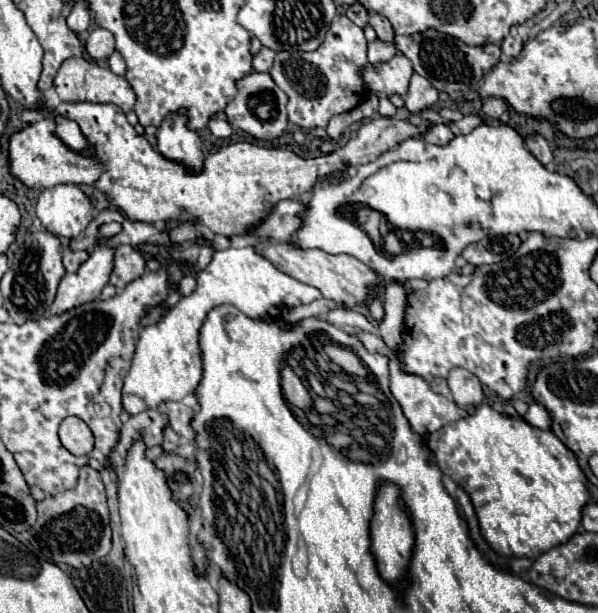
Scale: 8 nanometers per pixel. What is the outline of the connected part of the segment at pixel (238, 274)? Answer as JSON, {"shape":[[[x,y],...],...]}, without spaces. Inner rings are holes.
{"shape":[[[241,235],[224,237],[223,251],[215,251],[213,261],[205,271],[199,273],[197,289],[189,297],[181,297],[181,301],[173,309],[169,309],[157,325],[143,329],[137,341],[131,371],[125,377],[123,387],[123,407],[129,415],[141,413],[145,409],[158,411],[164,401],[182,402],[186,408],[197,413],[199,403],[195,389],[203,377],[199,329],[213,307],[229,303],[251,319],[271,321],[279,317],[285,307],[297,307],[321,299],[319,289],[277,271],[277,267],[269,259],[255,253],[253,245],[242,247],[239,237]]]}

